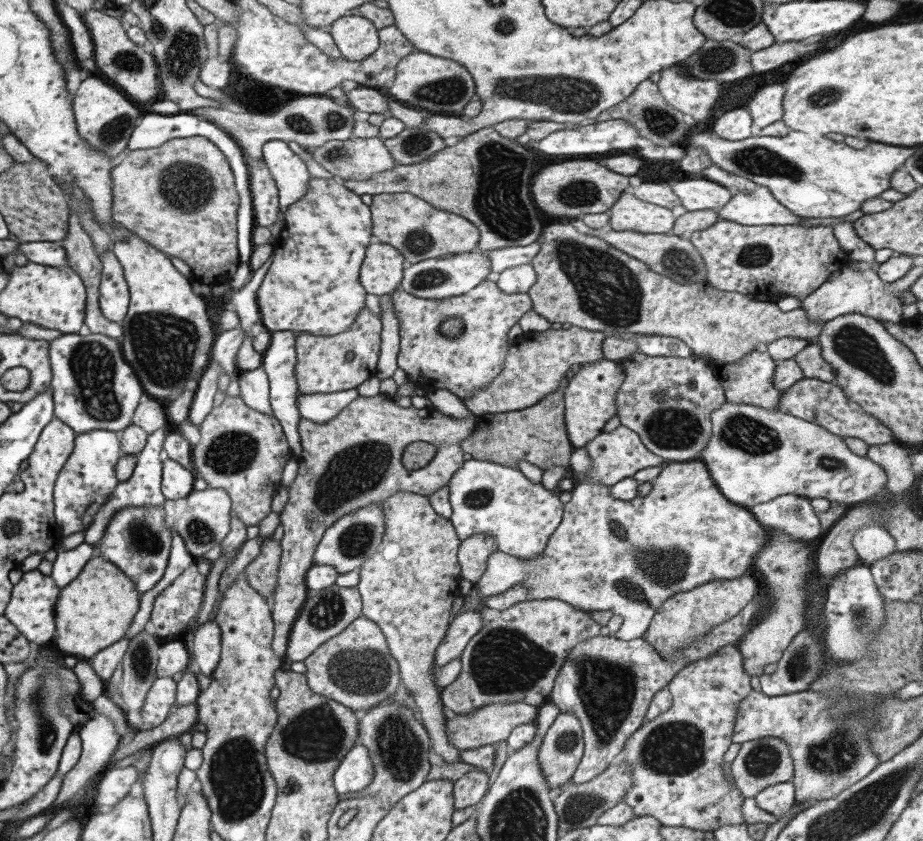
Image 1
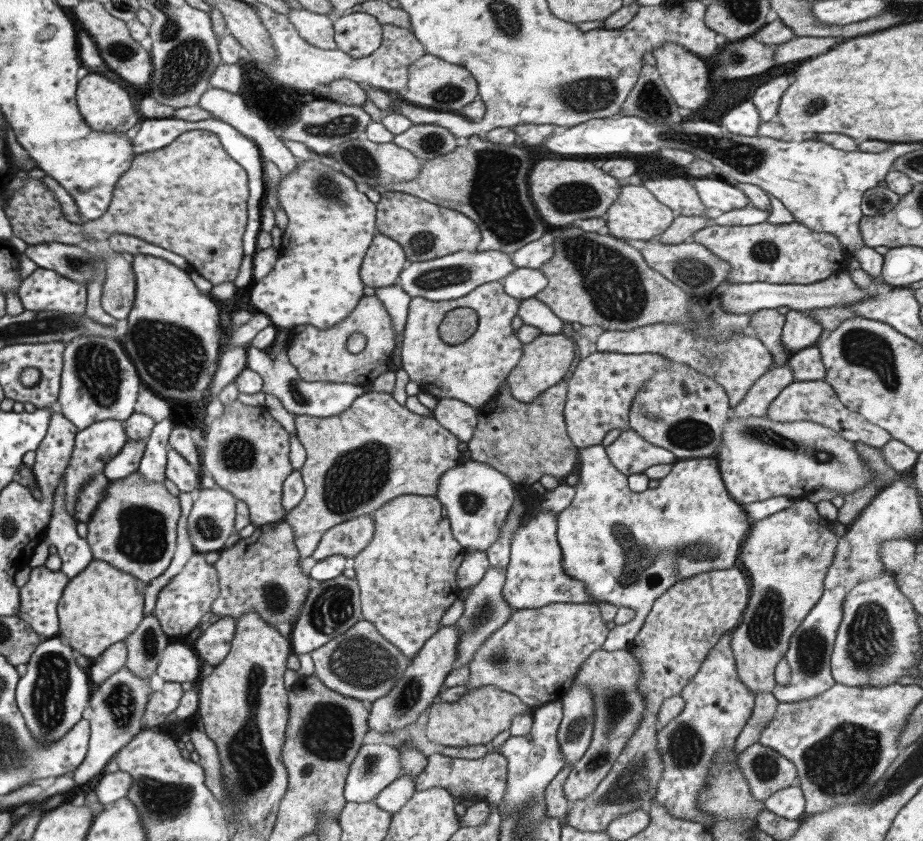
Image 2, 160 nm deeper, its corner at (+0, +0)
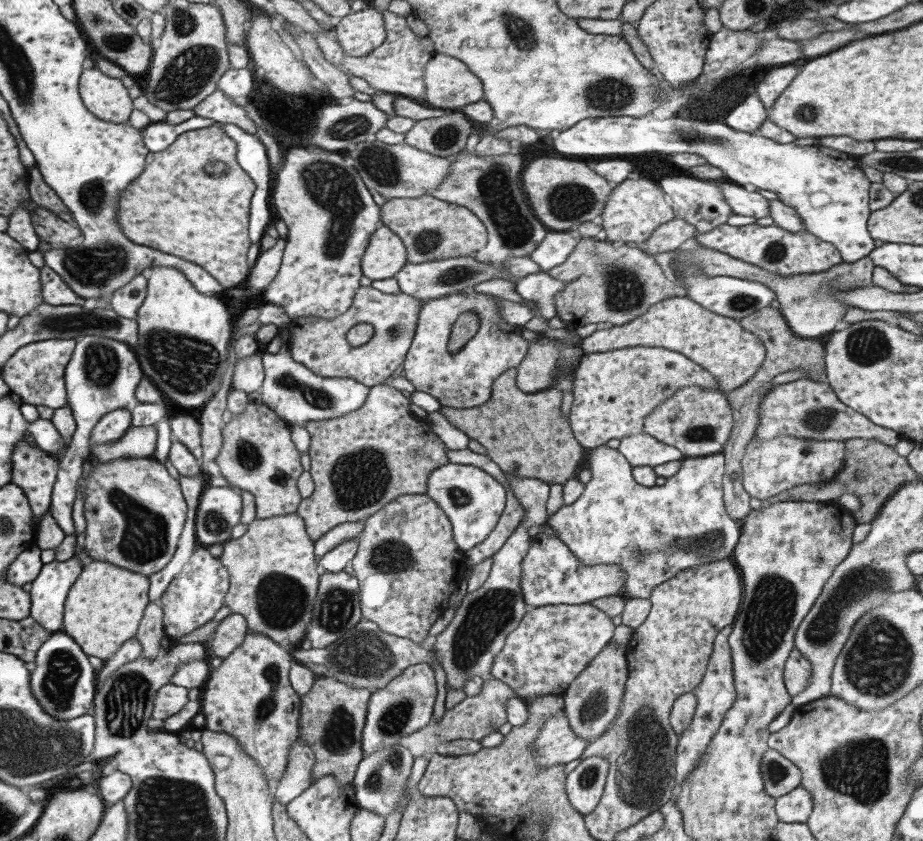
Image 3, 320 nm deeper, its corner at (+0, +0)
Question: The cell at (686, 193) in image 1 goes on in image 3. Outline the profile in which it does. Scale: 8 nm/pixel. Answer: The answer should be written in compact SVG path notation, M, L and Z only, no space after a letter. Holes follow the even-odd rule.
M729 181L719 184L718 187L733 213L755 219L768 217L770 202L758 192L748 192L742 186Z

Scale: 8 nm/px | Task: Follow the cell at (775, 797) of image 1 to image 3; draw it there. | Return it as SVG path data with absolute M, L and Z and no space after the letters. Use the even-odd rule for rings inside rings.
M797 786L791 792L776 798L774 811L781 822L805 823L812 806L813 801L810 792L801 786Z

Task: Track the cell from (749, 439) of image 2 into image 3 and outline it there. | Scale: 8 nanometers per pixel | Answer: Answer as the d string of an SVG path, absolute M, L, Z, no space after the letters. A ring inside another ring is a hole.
M784 434L771 440L753 436L740 461L742 485L747 496L762 500L797 485L832 480L844 466L844 441L793 438Z

